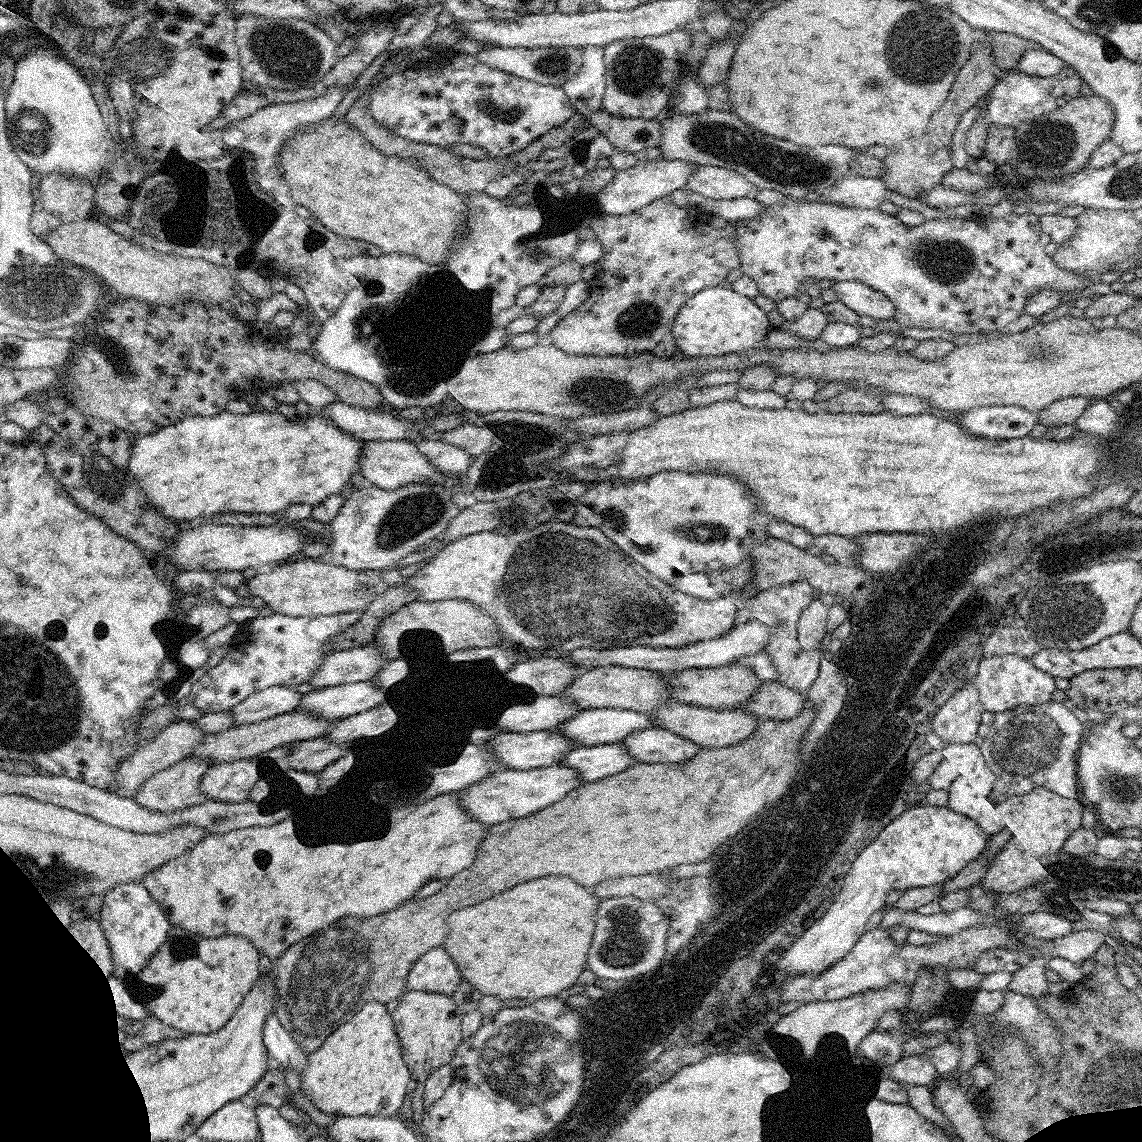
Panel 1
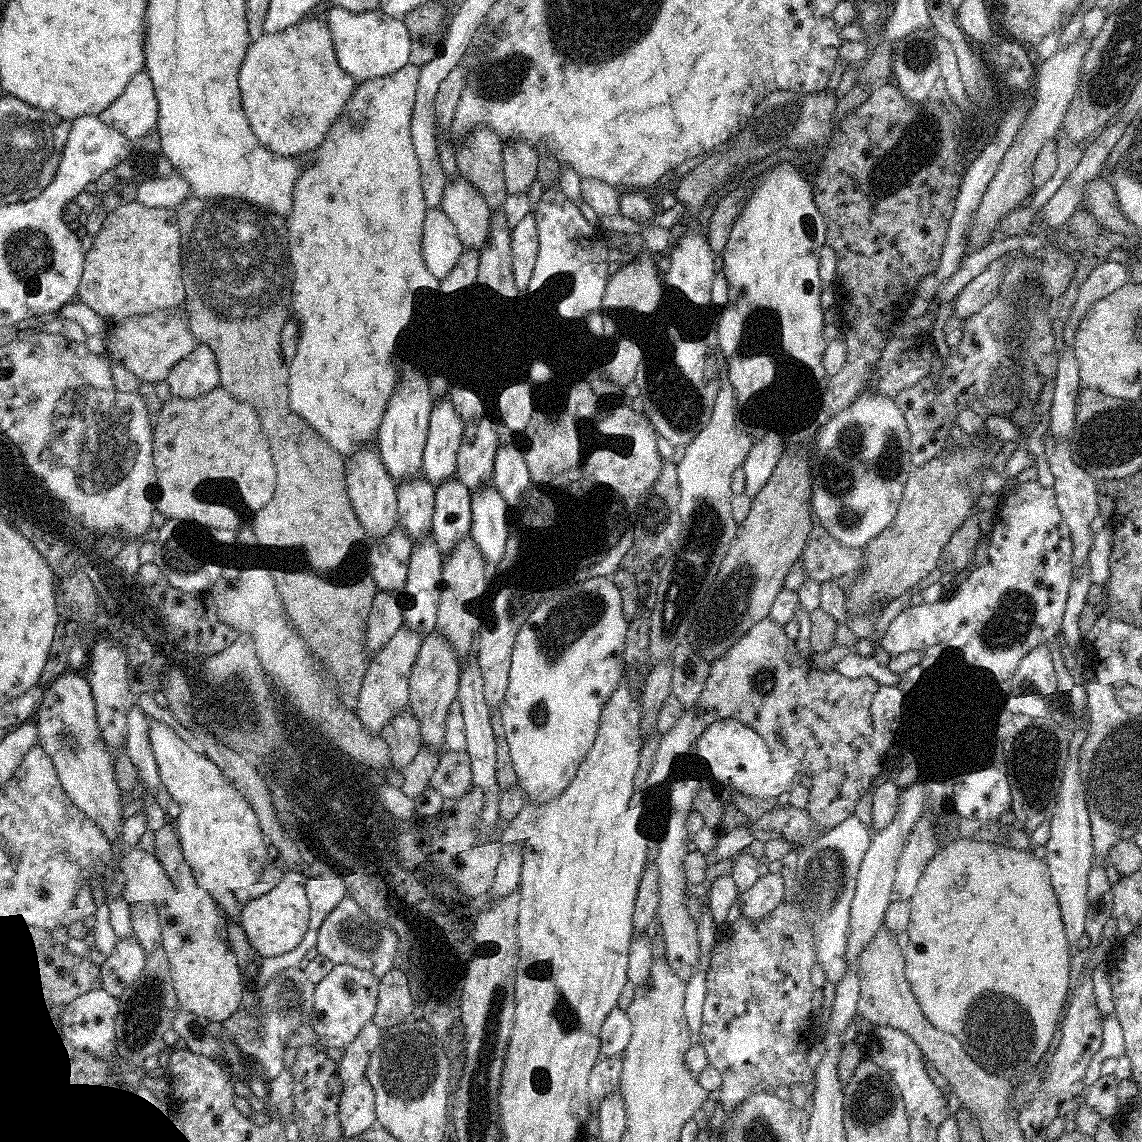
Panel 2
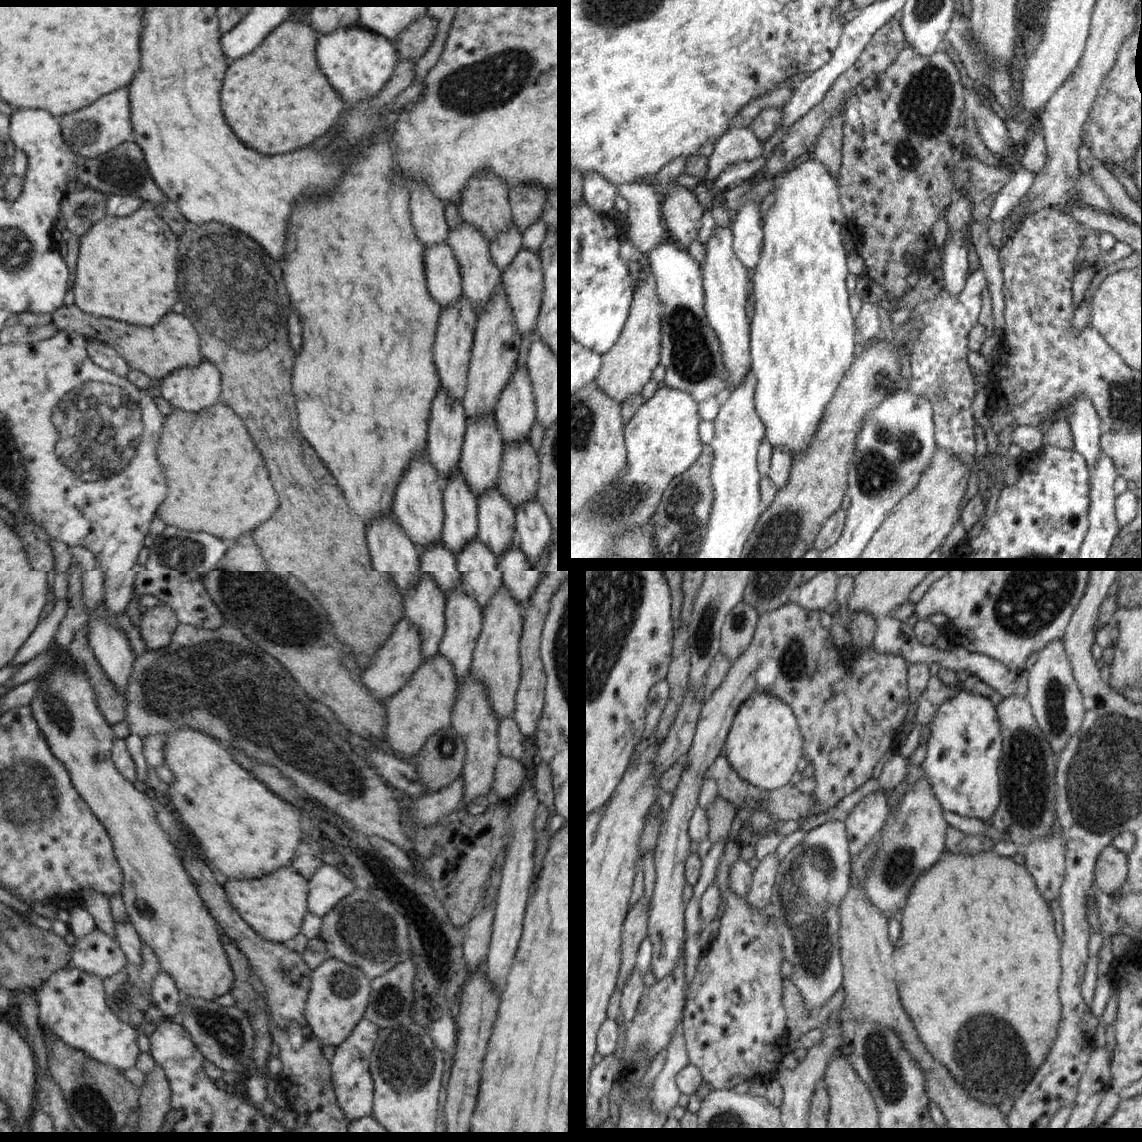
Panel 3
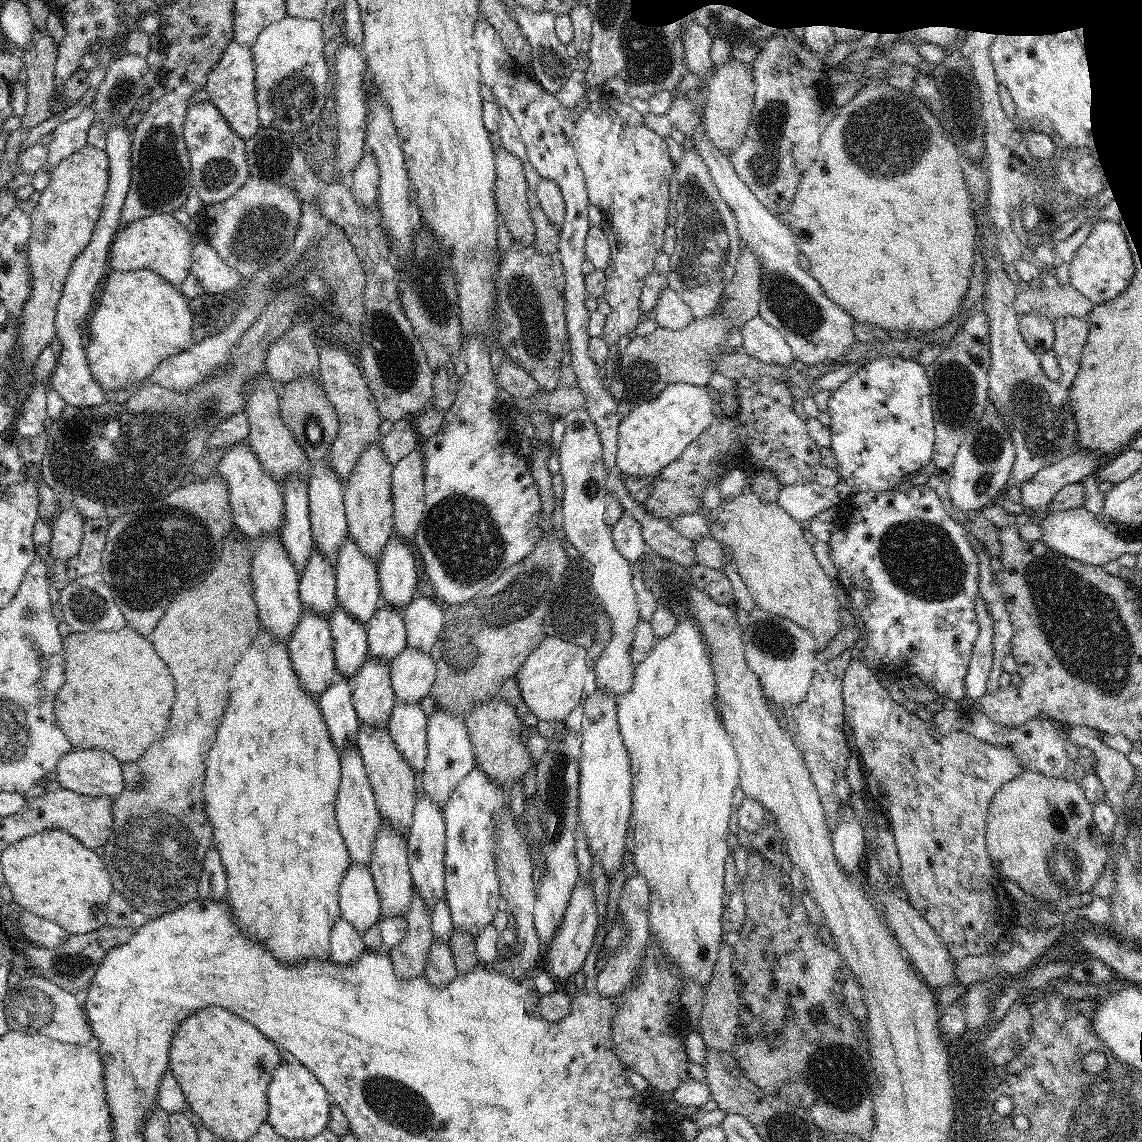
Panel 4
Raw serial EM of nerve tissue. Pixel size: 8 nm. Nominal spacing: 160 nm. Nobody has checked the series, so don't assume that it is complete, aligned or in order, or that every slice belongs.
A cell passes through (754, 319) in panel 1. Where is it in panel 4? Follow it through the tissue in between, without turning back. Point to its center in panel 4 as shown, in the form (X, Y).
(654, 433)

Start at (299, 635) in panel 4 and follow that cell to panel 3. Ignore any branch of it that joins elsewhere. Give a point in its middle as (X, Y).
(420, 510)

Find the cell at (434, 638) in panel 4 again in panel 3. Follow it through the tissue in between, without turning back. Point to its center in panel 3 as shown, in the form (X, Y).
(533, 527)

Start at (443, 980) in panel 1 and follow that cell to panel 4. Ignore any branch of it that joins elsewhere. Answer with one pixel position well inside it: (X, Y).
(90, 771)

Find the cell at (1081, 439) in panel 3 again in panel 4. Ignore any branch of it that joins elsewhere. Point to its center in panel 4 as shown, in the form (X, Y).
(975, 682)

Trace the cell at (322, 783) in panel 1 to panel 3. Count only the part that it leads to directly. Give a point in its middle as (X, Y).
(447, 422)

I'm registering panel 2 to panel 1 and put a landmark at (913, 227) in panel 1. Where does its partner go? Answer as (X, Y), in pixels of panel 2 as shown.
(815, 970)

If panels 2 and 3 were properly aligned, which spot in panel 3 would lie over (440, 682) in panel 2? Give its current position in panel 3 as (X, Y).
(480, 685)

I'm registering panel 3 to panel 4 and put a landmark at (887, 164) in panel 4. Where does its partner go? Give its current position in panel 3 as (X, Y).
(996, 1043)

